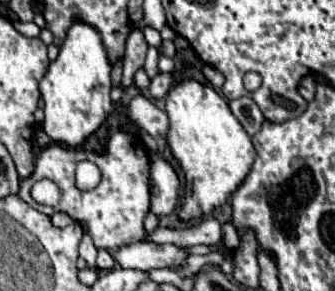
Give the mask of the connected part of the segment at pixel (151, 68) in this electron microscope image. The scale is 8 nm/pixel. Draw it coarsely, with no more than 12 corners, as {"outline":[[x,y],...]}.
{"outline":[[148,50],[144,70],[150,78],[158,74],[158,50]]}

